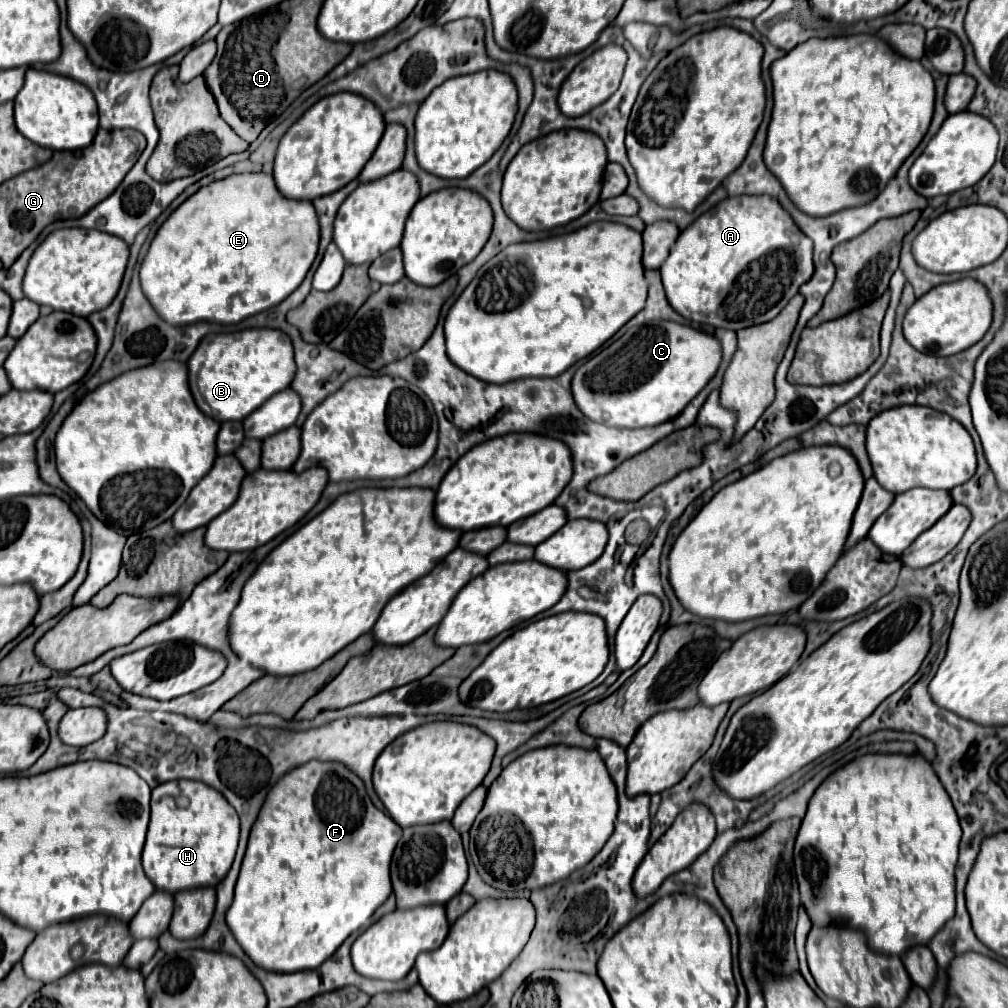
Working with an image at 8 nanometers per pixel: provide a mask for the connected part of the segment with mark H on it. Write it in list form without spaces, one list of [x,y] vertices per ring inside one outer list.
[[[178,779],[152,789],[152,813],[142,851],[142,865],[160,891],[178,893],[196,887],[216,887],[226,877],[238,847],[240,821],[234,807],[206,783]]]

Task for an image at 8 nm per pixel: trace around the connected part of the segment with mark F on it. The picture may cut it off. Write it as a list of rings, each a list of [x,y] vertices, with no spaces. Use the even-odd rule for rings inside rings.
[[[314,759],[282,775],[280,783],[268,791],[264,807],[252,825],[234,903],[226,915],[240,947],[256,965],[268,971],[294,973],[320,967],[392,893],[390,859],[400,835],[402,827],[374,807],[362,779],[348,771],[344,763]]]

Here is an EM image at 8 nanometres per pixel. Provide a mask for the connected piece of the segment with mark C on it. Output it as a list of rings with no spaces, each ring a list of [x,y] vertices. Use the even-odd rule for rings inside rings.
[[[652,321],[642,327],[630,327],[612,345],[600,349],[586,363],[582,363],[572,379],[572,395],[578,409],[592,421],[622,429],[652,427],[674,419],[716,375],[720,361],[722,345],[714,335],[676,321]]]

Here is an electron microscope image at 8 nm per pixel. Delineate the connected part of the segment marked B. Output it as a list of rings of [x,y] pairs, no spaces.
[[[244,329],[238,333],[210,333],[206,335],[194,355],[188,361],[190,369],[190,389],[196,399],[196,405],[200,411],[216,421],[242,421],[252,411],[256,411],[266,399],[270,399],[274,393],[284,391],[290,387],[294,375],[296,375],[296,363],[294,363],[294,347],[288,333],[280,329]]]

